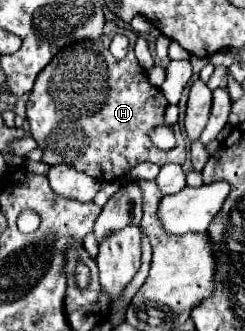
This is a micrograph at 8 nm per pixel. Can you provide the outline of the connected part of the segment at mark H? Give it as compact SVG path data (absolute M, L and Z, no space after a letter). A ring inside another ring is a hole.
M105 22L99 40L79 40L63 48L39 72L27 100L27 120L37 146L43 150L43 162L49 166L73 166L99 182L119 180L141 162L155 162L159 166L185 162L187 152L179 124L171 126L177 138L173 150L159 150L149 140L149 130L163 124L167 98L149 84L147 72L139 66L133 52L135 40L137 34L133 30ZM115 34L129 38L129 50L123 60L117 60L109 50Z

